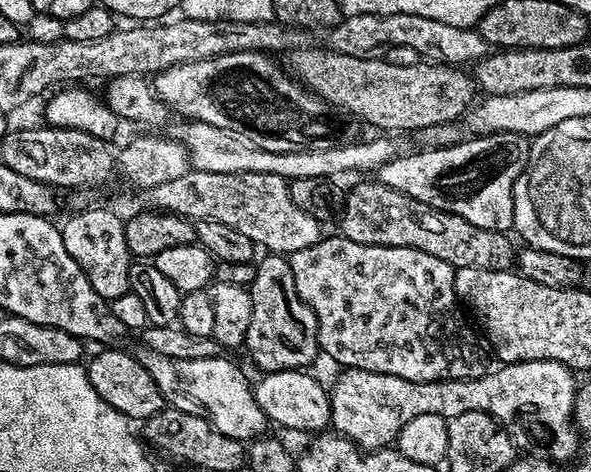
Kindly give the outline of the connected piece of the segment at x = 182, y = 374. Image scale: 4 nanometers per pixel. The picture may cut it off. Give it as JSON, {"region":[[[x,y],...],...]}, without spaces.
{"region":[[[139,345],[139,350],[133,351],[136,360],[148,368],[148,376],[156,380],[156,388],[166,397],[167,403],[175,410],[201,414],[204,418],[209,418],[210,423],[224,436],[232,436],[239,440],[253,440],[263,437],[267,433],[268,419],[260,404],[256,404],[256,396],[251,379],[246,379],[246,374],[234,362],[229,362],[226,356],[217,358],[205,358],[204,360],[172,360],[172,356],[160,356],[160,352],[152,352],[146,345]]]}

